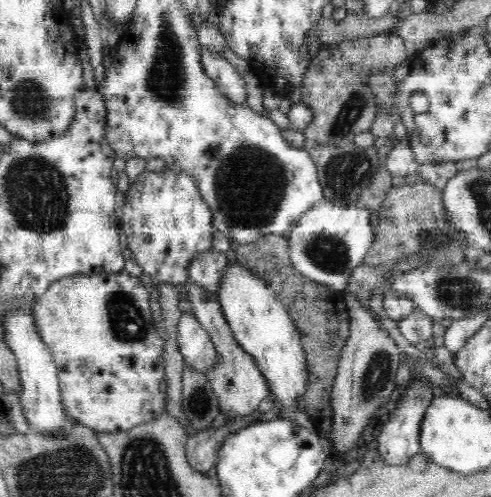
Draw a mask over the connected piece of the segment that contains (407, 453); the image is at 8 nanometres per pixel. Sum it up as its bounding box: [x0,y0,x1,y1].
[375,382,432,464]

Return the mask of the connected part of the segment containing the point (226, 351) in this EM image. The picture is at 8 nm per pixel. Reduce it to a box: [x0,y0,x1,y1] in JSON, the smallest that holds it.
[186,282,269,420]

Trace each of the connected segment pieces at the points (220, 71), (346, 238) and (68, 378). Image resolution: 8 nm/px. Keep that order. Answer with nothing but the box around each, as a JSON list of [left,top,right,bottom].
[[202,46,246,105],[288,199,372,289],[32,271,166,433]]

